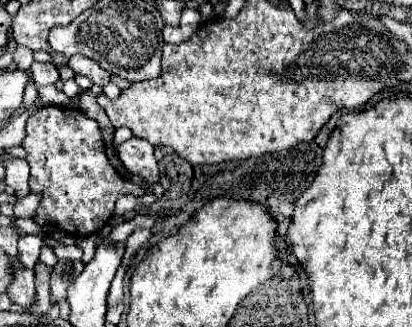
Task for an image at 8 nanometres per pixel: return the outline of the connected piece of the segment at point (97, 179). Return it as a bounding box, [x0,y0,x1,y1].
[23,105,145,237]

